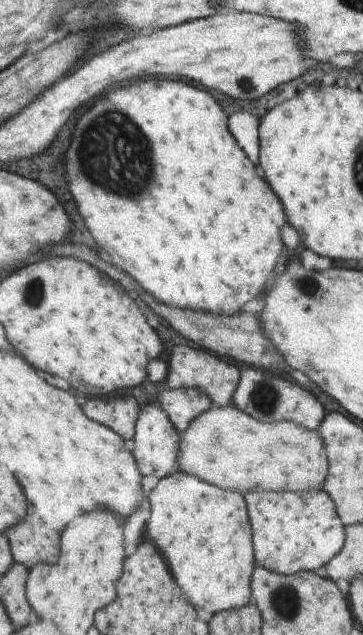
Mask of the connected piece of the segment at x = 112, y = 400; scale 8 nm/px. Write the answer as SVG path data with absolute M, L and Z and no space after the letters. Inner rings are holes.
M133 396L89 397L81 410L91 420L116 432L123 440L133 438L139 416L139 406Z

